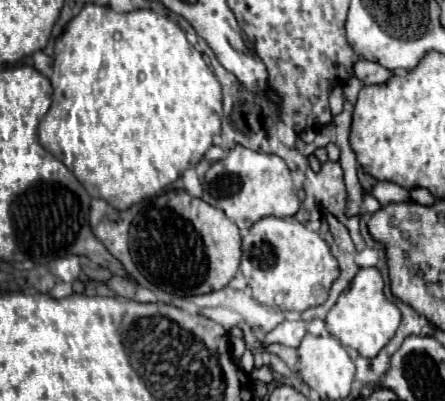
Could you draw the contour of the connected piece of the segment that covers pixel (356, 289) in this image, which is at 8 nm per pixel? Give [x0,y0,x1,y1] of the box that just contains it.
[326,267,400,357]

